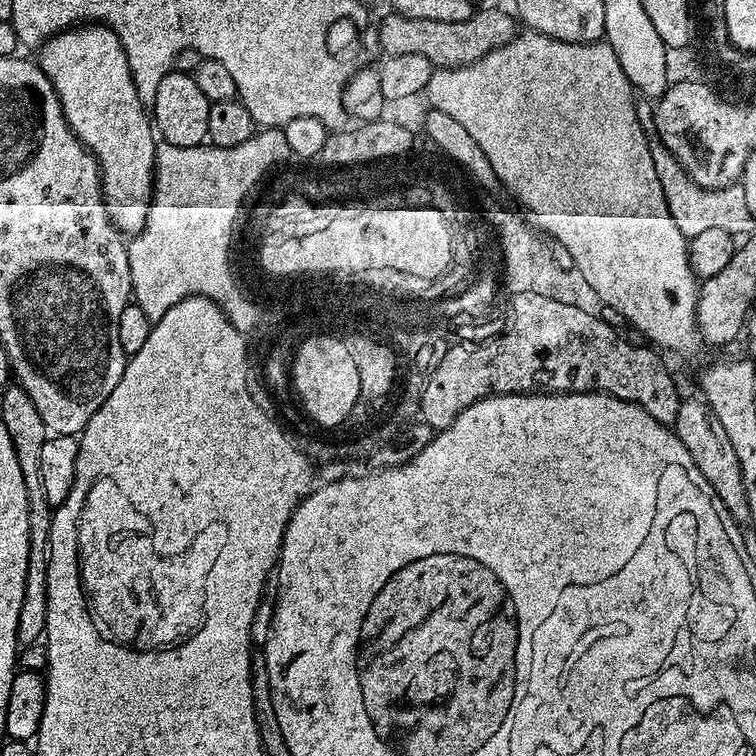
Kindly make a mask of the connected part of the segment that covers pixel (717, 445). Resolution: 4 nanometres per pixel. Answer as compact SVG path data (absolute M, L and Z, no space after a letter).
M703 398L683 401L678 410L674 431L682 446L690 450L690 458L694 458L694 466L702 470L702 478L710 482L714 494L718 494L728 514L738 522L748 522L751 518L750 505L746 498L741 463L738 462L737 453L733 449L729 435L726 434L725 427L719 422L707 401Z

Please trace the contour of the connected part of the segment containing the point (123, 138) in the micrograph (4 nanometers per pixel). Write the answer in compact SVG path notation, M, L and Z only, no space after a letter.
M95 22L73 26L67 32L59 32L45 40L38 49L40 70L54 86L64 111L66 122L81 144L92 153L100 173L100 186L104 193L104 204L108 207L108 218L122 234L139 234L146 226L148 207L154 195L154 169L156 167L157 137L154 124L146 106L138 98L130 62L118 34L107 24Z

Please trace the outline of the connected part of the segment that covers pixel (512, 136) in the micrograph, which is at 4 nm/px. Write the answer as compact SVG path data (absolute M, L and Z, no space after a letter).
M524 30L502 47L478 58L473 64L461 68L436 68L426 89L427 96L432 108L442 110L442 114L450 114L450 118L456 119L469 132L470 138L474 138L474 142L482 146L482 154L486 154L497 181L501 185L505 184L536 215L537 222L568 251L568 256L572 259L569 261L580 271L582 278L586 278L590 286L594 286L594 291L597 292L605 309L613 308L622 319L629 320L645 336L643 339L649 345L665 353L696 352L702 348L700 334L696 330L696 303L700 289L698 277L694 274L688 257L689 239L678 230L677 223L667 209L666 198L663 196L662 186L659 185L654 170L654 161L650 156L650 138L643 132L635 114L637 97L618 62L618 54L614 54L608 43L571 44L565 40L552 40L541 32Z

